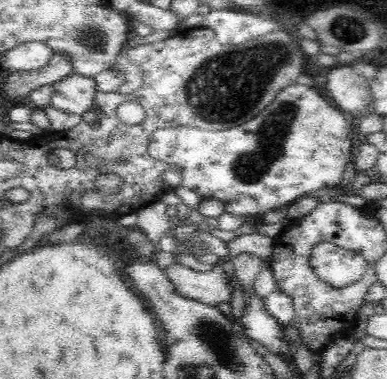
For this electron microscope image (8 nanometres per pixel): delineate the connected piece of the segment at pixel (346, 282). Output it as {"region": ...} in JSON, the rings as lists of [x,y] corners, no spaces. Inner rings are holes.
{"region":[[[320,242],[312,248],[310,266],[324,283],[334,288],[348,288],[364,276],[367,260],[333,242]]]}

